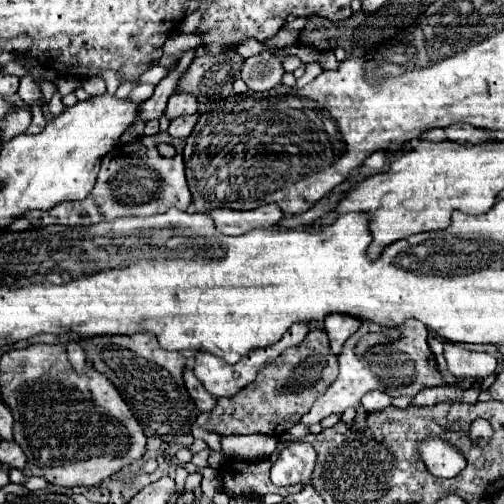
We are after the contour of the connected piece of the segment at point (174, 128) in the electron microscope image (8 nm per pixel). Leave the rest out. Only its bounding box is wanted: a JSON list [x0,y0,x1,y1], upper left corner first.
[168,113,198,139]

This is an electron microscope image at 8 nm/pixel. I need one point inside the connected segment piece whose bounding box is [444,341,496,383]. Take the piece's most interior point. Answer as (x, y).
(463, 363)

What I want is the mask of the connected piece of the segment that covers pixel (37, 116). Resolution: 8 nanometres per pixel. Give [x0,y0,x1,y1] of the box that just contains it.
[26,107,46,133]

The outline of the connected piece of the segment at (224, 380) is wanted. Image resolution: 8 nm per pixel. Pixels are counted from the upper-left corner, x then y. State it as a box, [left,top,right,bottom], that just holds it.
[194,325,310,399]

